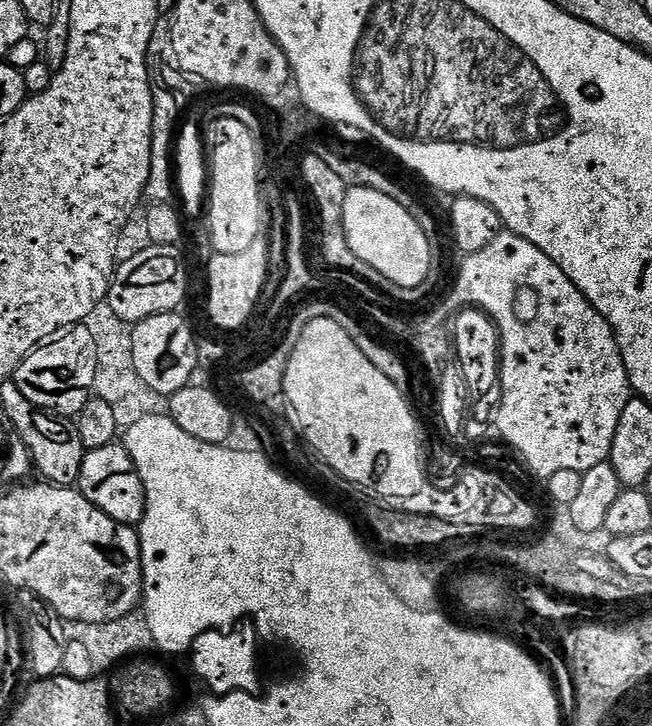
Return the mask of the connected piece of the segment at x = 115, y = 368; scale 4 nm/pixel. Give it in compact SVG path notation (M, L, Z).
M108 303L99 304L92 311L86 321L90 334L94 337L94 346L98 346L98 370L96 371L95 395L110 410L114 410L114 418L121 429L126 430L136 421L136 395L142 392L142 385L138 378L138 370L134 370L134 354L132 353L132 328L114 310L110 310Z

